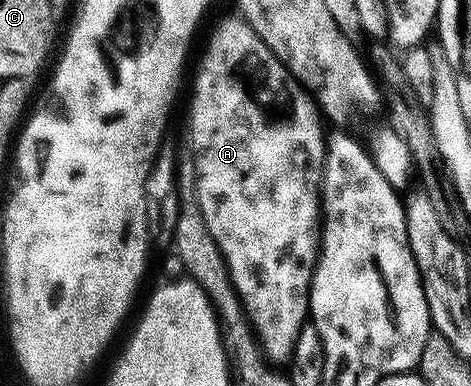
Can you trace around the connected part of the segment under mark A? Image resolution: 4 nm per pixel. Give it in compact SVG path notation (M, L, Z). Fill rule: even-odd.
M235 17L236 19L224 19L216 28L212 31L212 36L208 39L208 44L204 47L204 56L200 59L200 68L196 71L196 80L192 83L192 108L188 111L188 127L192 130L192 147L194 152L194 158L196 161L196 200L198 205L202 209L202 217L206 221L206 229L210 229L210 237L214 237L214 241L218 245L218 249L224 254L224 260L228 262L228 272L232 278L232 283L236 287L236 293L240 296L240 302L244 304L244 314L248 317L248 322L252 324L256 337L259 339L262 350L269 360L277 361L276 359L284 359L283 361L291 360L292 350L296 344L296 337L300 332L301 327L304 326L306 320L309 318L310 312L308 310L308 291L312 288L312 268L316 265L316 256L318 254L318 216L322 211L322 201L317 195L317 191L322 178L322 172L324 169L324 156L326 154L326 138L324 139L324 131L320 128L319 114L316 115L276 115L276 111L284 111L288 107L288 99L284 96L284 75L286 79L286 67L285 64L281 63L279 56L260 38L257 31L248 24L247 19L243 17Z

